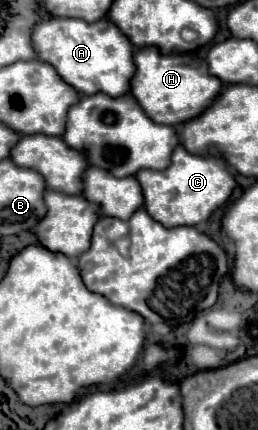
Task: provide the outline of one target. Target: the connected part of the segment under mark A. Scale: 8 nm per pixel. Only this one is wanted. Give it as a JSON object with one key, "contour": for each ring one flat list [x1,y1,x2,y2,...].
{"contour":[[50,18,36,24,32,34,34,48,42,62,52,64,58,74,82,94,104,92,108,96,124,96,130,92,130,80,136,72,134,48,126,34,110,20,88,24,80,18]]}

